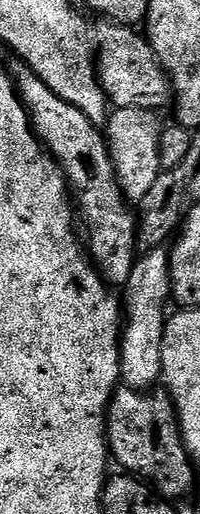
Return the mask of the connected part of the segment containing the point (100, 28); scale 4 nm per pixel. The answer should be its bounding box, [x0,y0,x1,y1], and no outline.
[93,18,173,110]

